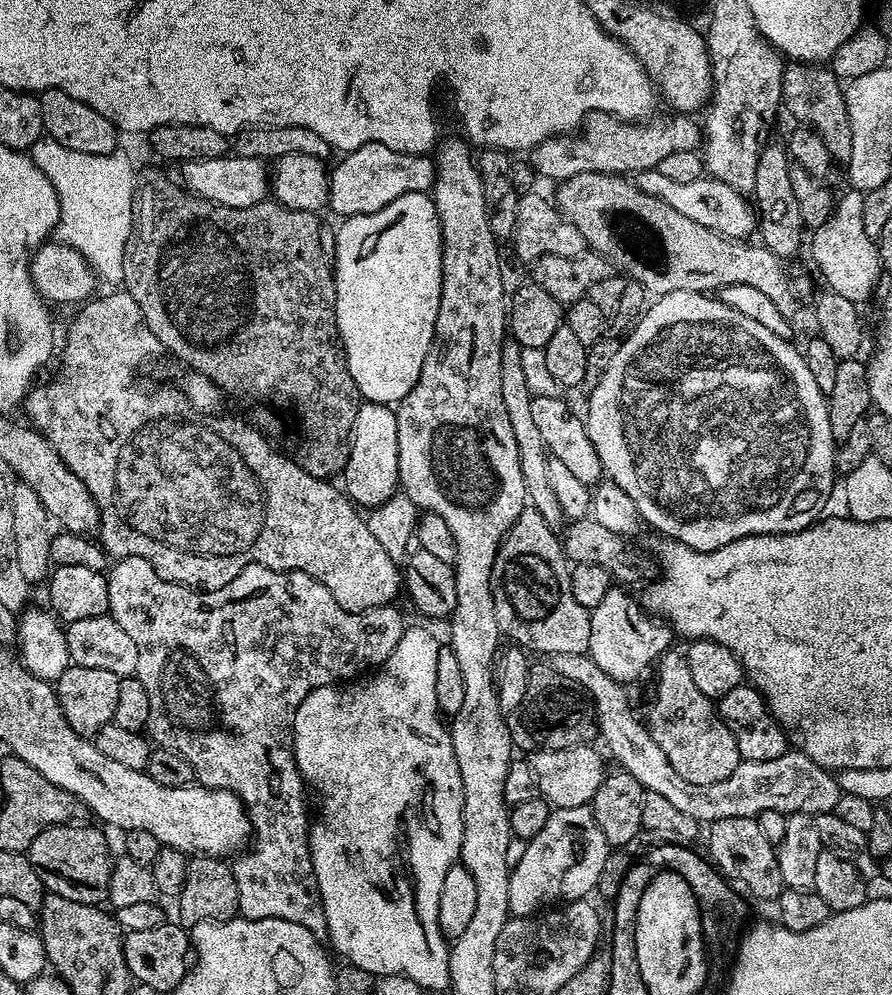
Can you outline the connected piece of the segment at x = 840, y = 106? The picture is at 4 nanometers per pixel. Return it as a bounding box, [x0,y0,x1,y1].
[783,66,851,162]

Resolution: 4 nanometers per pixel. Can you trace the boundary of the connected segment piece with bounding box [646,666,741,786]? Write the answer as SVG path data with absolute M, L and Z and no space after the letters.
M680 666L676 673L668 672L660 680L660 693L656 696L656 709L646 716L648 733L662 746L662 754L674 766L674 770L683 780L687 780L697 786L713 784L724 780L733 770L740 765L738 754L738 742L734 742L734 734L720 719L717 705L698 686L694 686L694 678L690 678L690 670L686 666Z

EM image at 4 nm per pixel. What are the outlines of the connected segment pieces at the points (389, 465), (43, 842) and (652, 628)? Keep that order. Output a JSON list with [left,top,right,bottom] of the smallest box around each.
[[342,402,398,510],[26,822,114,906],[587,586,674,686]]

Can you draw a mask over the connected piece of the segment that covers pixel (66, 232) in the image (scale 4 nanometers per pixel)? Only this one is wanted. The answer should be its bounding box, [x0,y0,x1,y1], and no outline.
[30,138,138,286]

